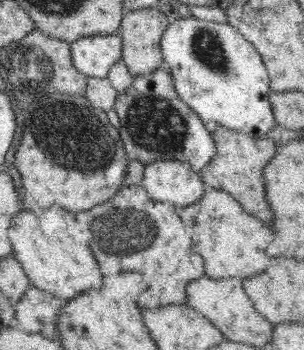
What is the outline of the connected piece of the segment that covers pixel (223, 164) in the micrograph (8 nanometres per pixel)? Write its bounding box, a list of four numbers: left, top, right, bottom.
[199,127,276,223]

